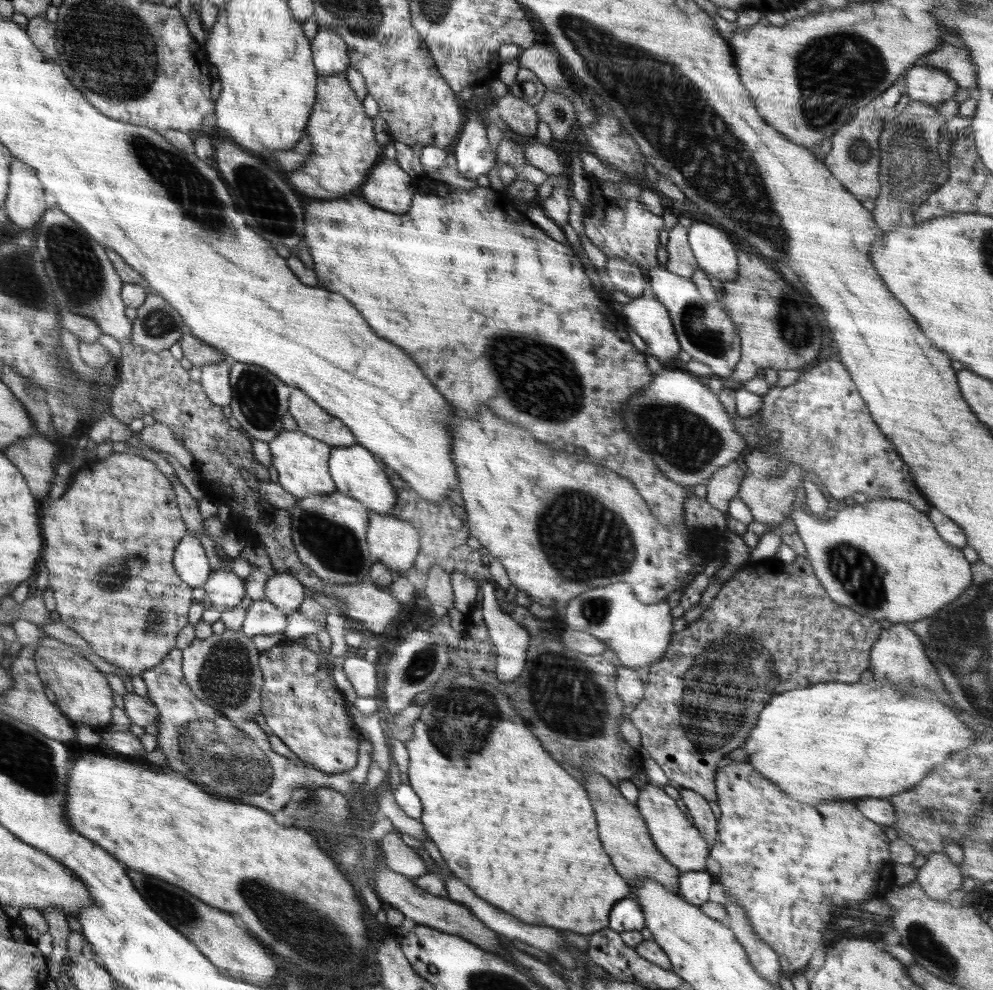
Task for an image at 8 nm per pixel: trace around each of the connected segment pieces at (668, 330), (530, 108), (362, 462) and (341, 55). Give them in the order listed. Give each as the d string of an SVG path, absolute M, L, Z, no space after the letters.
M649 285L640 297L626 304L621 315L627 318L629 326L644 340L650 356L654 356L661 364L674 366L682 352L680 343L668 309L656 300Z
M501 96L497 100L498 116L519 135L526 138L536 138L537 126L540 122L535 105L520 100L517 96Z
M345 445L331 447L329 456L329 473L338 492L351 496L361 502L369 511L388 516L394 508L396 493L383 465L366 447L362 445Z
M320 28L311 40L311 51L318 75L345 72L350 64L345 40L332 30Z

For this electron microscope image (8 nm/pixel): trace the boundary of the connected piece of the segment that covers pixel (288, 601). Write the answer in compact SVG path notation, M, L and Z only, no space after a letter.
M280 573L266 581L265 598L287 616L300 609L305 600L304 585L291 574Z

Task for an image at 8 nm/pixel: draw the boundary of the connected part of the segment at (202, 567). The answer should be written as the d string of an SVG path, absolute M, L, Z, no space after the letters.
M192 535L183 536L173 554L176 574L192 588L204 587L211 569L200 540Z

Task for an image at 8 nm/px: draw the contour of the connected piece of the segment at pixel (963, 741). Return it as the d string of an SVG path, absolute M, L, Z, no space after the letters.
M814 684L774 696L760 712L752 734L741 748L749 762L764 778L771 780L784 794L802 804L820 804L822 800L848 800L864 796L895 795L915 786L934 766L952 752L972 744L974 732L956 718L956 714L932 694L906 696L892 684Z

